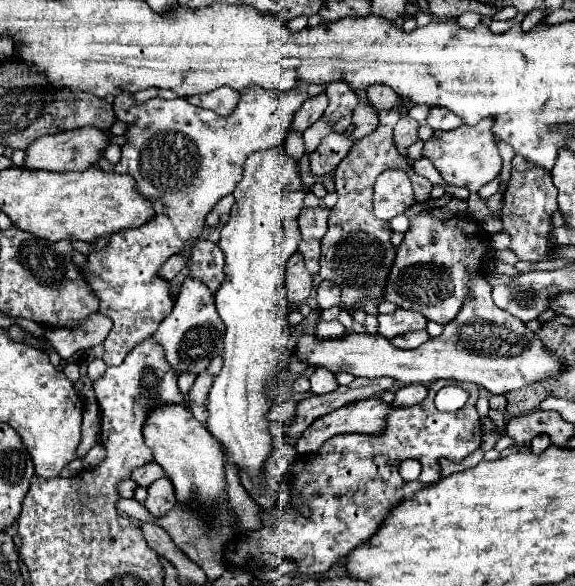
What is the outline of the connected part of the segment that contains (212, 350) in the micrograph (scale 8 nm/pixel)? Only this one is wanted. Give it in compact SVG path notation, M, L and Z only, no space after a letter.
M187 278L183 282L183 288L175 300L173 312L165 318L165 322L159 324L157 332L153 334L153 340L163 346L165 360L177 374L201 374L209 362L221 354L223 350L223 336L225 336L225 326L219 322L219 314L215 310L215 300L209 294L209 288L203 282Z

